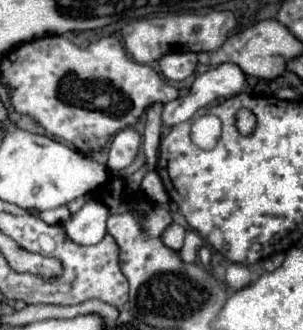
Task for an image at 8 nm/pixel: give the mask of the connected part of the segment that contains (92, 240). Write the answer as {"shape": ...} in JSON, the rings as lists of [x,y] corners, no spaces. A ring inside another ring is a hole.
{"shape":[[[88,199],[84,207],[74,213],[66,223],[64,229],[72,241],[78,245],[96,245],[106,235],[106,219],[110,211],[98,199]]]}

